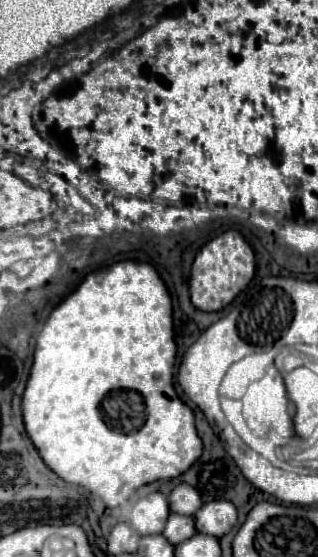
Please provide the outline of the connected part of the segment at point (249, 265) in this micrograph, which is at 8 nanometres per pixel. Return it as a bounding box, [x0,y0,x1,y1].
[190,230,256,312]

